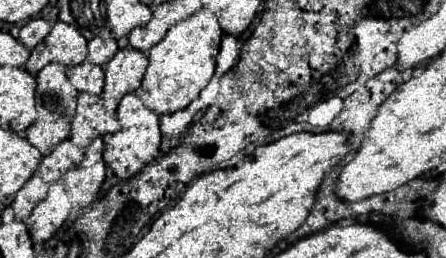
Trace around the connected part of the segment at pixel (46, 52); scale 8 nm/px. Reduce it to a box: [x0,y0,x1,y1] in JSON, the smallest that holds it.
[25,19,87,73]

